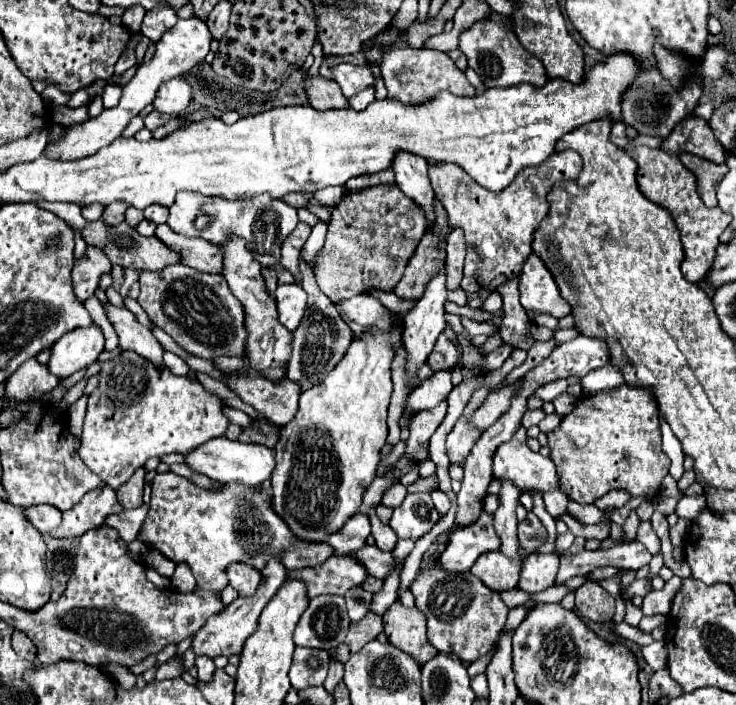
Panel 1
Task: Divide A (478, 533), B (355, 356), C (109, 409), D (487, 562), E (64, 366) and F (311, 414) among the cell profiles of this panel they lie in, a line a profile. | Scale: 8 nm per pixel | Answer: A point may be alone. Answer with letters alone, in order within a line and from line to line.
A
B F
C
D
E

